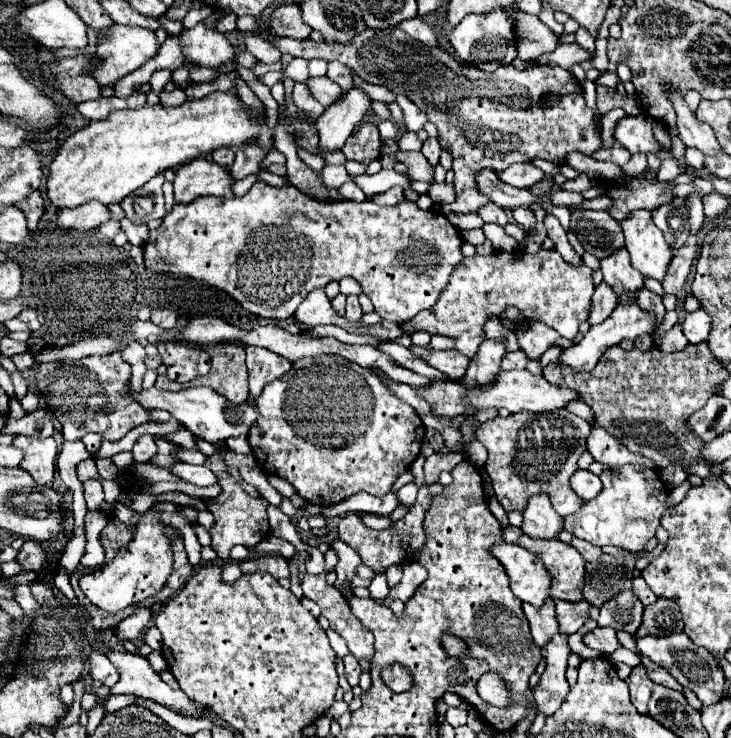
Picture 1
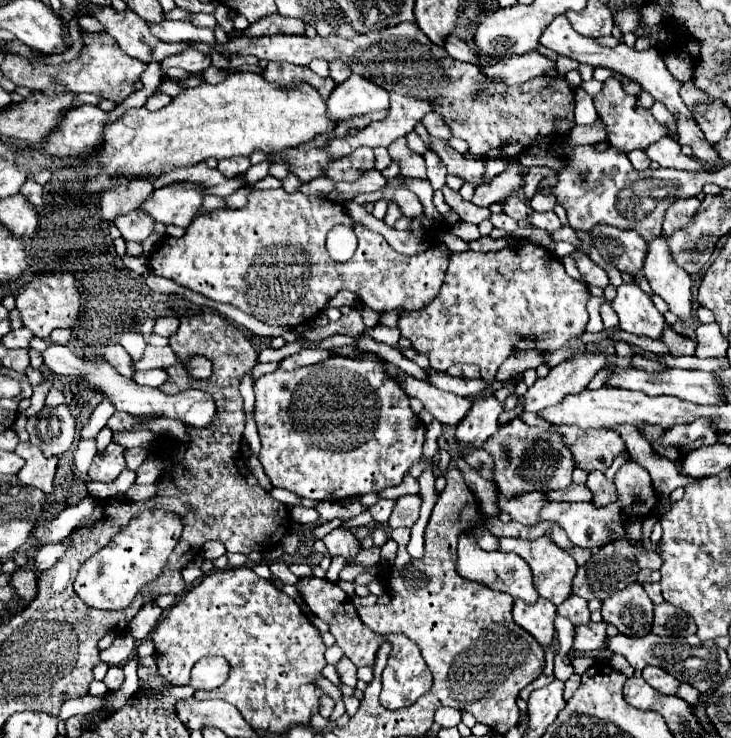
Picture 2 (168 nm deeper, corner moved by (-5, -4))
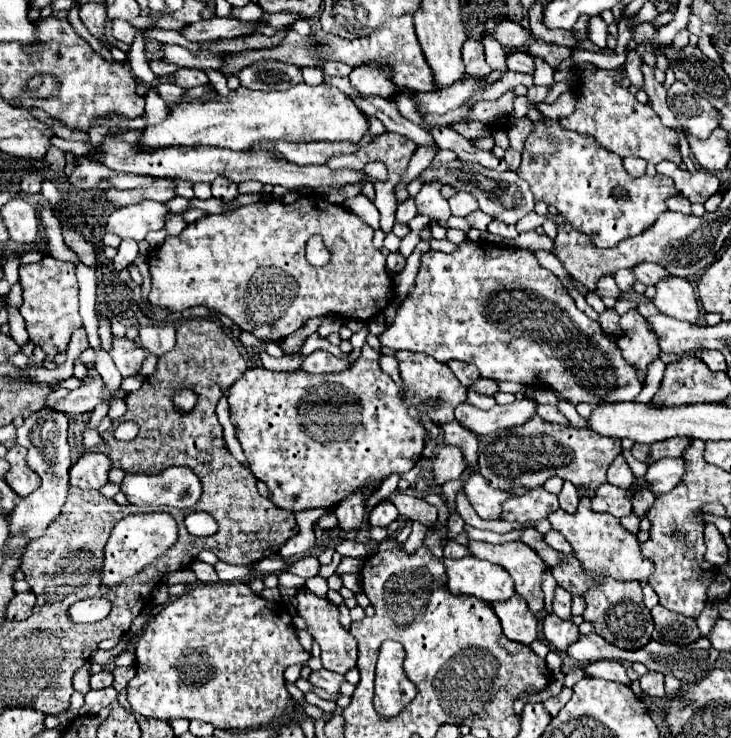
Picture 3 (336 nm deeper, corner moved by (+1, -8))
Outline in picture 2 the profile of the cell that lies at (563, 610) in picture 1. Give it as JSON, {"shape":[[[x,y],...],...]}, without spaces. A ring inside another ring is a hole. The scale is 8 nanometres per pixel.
{"shape":[[[569,596],[563,604],[557,606],[557,612],[565,618],[571,620],[573,626],[581,626],[581,624],[589,624],[589,608],[587,608],[587,600],[579,598],[579,596]]]}

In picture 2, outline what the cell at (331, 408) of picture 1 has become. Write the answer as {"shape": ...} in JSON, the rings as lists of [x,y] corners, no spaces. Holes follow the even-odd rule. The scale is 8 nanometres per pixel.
{"shape":[[[373,354],[363,360],[331,356],[295,372],[275,370],[255,382],[255,422],[263,446],[259,460],[273,486],[319,502],[341,502],[401,484],[411,464],[423,456],[425,424],[411,410],[409,396],[381,370]]]}

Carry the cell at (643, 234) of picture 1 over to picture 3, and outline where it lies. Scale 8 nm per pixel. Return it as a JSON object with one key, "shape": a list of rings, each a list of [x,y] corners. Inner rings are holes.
{"shape":[[[667,278],[661,280],[661,284],[655,286],[657,294],[653,298],[653,304],[661,314],[667,314],[677,320],[687,320],[687,322],[697,322],[701,308],[695,298],[693,286],[685,278]]]}

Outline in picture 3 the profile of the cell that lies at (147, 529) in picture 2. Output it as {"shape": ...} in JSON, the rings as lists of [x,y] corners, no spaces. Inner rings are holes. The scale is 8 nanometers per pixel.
{"shape":[[[151,512],[151,514],[129,514],[119,520],[111,532],[111,538],[105,548],[105,568],[101,580],[105,586],[115,588],[117,580],[135,576],[147,564],[151,564],[157,554],[163,554],[163,548],[169,548],[177,540],[177,526],[171,514]]]}

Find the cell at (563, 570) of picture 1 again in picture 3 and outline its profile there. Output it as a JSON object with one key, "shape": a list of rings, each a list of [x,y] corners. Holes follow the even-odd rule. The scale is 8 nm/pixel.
{"shape":[[[469,540],[467,548],[471,556],[503,566],[515,580],[515,592],[521,598],[525,598],[533,614],[539,614],[543,610],[541,580],[549,568],[541,564],[539,556],[527,544],[519,544],[519,542],[489,544],[489,542]]]}

